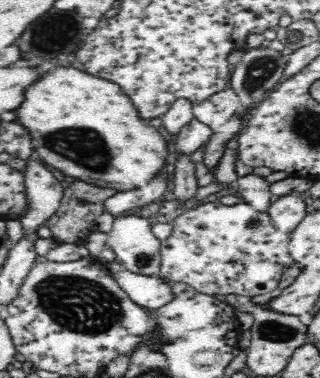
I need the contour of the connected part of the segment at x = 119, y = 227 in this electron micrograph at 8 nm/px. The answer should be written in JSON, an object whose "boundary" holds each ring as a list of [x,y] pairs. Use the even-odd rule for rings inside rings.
{"boundary":[[[134,214],[114,216],[112,229],[106,235],[106,245],[117,255],[126,270],[139,275],[159,276],[161,240],[152,232],[153,224]]]}

